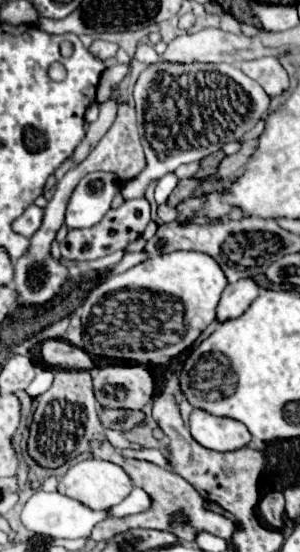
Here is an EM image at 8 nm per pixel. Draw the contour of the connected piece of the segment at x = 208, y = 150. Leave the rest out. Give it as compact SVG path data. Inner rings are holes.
M161 61L149 65L135 85L135 105L137 105L137 123L139 135L147 157L147 169L135 177L135 181L127 181L121 185L121 193L125 199L143 197L145 189L153 179L161 179L165 173L175 171L181 163L203 161L205 157L223 151L229 141L239 141L253 125L269 113L271 97L265 89L251 77L247 77L239 67L229 63L203 63L203 65L163 65ZM181 103L189 103L185 111L181 111Z

